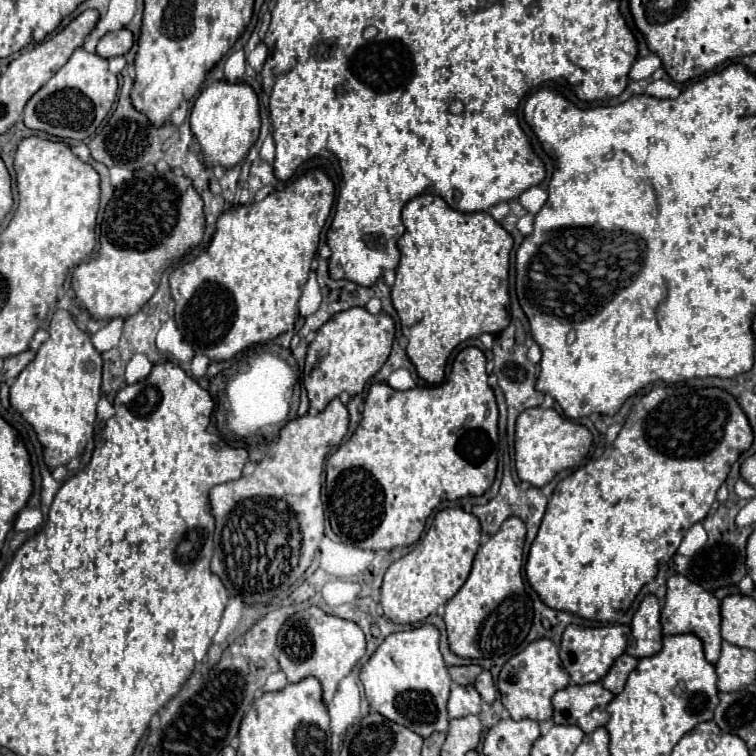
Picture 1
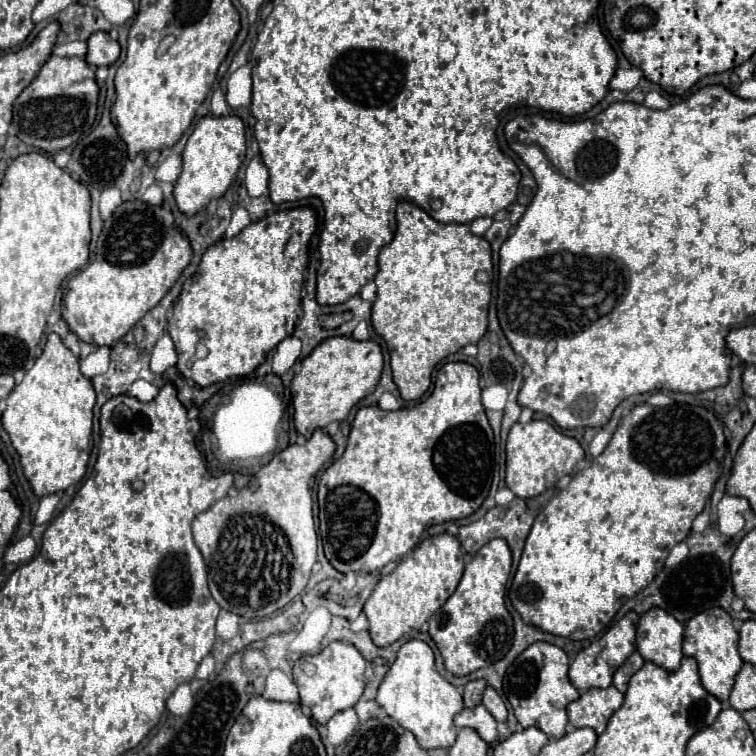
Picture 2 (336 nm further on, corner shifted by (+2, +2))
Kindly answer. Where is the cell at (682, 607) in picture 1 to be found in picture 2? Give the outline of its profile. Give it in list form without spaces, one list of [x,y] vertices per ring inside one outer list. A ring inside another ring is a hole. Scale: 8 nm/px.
[[[712,609],[698,613],[688,621],[686,631],[684,631],[684,645],[682,653],[686,657],[696,659],[698,669],[700,669],[700,681],[708,693],[712,693],[720,701],[728,701],[734,679],[742,669],[742,657],[738,655],[738,631],[732,625],[732,617],[724,609]]]

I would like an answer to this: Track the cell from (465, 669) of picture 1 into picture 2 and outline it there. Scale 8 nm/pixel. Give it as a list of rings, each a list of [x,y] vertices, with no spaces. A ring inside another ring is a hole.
[[[476,679],[476,681],[470,681],[466,687],[464,687],[464,703],[468,709],[476,707],[482,703],[482,693],[486,689],[486,681],[484,679]]]

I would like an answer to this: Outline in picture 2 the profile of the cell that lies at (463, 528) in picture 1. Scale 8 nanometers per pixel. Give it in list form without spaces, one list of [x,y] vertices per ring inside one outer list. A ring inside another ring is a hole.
[[[438,535],[424,539],[410,555],[398,563],[394,573],[386,575],[368,601],[364,603],[364,613],[370,623],[370,637],[378,647],[388,647],[412,629],[420,629],[456,591],[464,573],[464,555],[460,543],[452,535]]]

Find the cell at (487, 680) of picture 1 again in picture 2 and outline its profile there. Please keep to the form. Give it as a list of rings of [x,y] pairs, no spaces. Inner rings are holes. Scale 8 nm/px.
[[[486,687],[482,705],[492,713],[492,717],[494,717],[498,723],[506,723],[506,717],[508,717],[506,705],[504,705],[504,701],[500,699],[500,695],[498,695],[492,687]]]

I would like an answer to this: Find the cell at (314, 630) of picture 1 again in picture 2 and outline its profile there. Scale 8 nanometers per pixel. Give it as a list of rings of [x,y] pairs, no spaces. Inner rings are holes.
[[[334,641],[318,655],[304,655],[294,663],[294,681],[300,691],[300,703],[310,707],[316,723],[326,725],[332,715],[356,705],[364,691],[366,661],[352,643]]]

